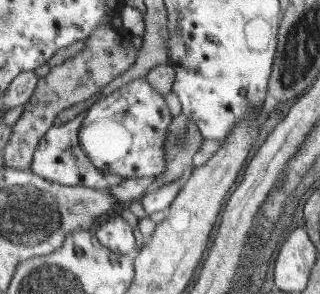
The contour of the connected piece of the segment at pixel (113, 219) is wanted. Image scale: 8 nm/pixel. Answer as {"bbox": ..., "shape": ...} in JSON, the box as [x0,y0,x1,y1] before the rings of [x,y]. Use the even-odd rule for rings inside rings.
{"bbox":[94,213,138,254],"shape":[[[118,213],[103,218],[94,231],[100,241],[117,254],[136,253],[138,247],[133,228]]]}

